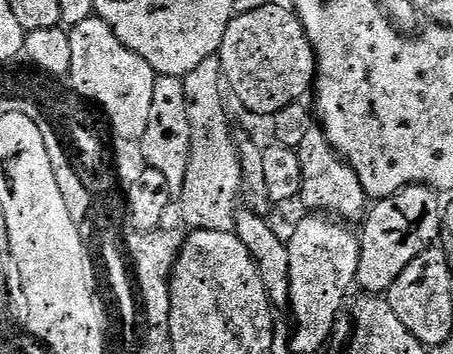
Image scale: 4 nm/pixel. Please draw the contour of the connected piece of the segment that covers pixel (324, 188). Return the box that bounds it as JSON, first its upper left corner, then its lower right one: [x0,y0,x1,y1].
[296,125,367,225]

